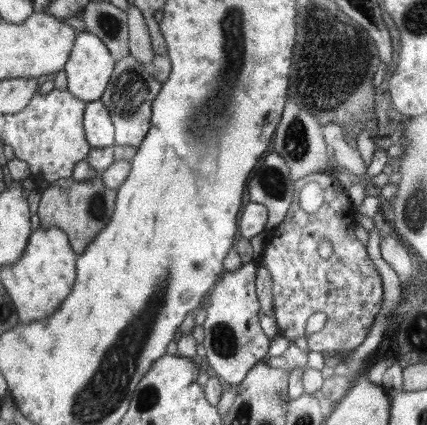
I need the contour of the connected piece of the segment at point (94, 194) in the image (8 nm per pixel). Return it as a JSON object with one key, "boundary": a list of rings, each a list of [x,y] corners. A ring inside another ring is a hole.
{"boundary":[[[101,173],[92,180],[62,178],[41,191],[37,214],[42,228],[56,227],[63,230],[69,236],[68,240],[74,254],[80,255],[98,236],[99,231],[110,222],[116,197],[117,189],[106,187]]]}

